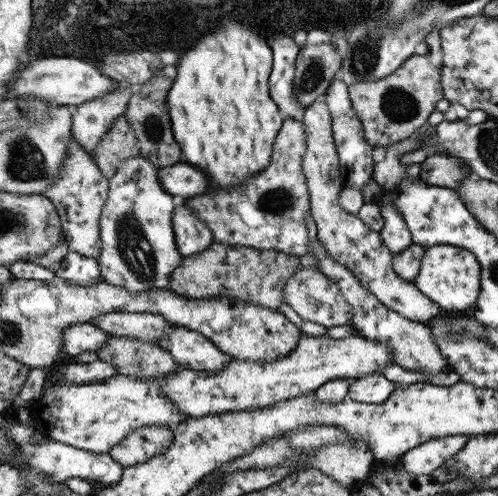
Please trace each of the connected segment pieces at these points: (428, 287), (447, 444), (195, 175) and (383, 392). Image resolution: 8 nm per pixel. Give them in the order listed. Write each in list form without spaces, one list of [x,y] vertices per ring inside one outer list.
[[[439,244],[426,248],[420,272],[413,283],[442,310],[451,312],[475,306],[481,287],[480,279],[480,266],[474,254],[458,246]]]
[[[470,434],[464,436],[451,435],[444,438],[432,439],[421,446],[412,448],[402,455],[403,465],[411,474],[423,476],[441,468],[452,456],[473,438]]]
[[[184,161],[160,168],[162,186],[181,201],[208,191],[208,173]]]
[[[372,373],[366,376],[362,376],[359,379],[355,379],[350,388],[348,388],[348,397],[355,402],[368,403],[368,404],[382,404],[386,400],[390,399],[390,394],[394,392],[396,386],[402,386],[398,382],[387,379],[382,373]]]

